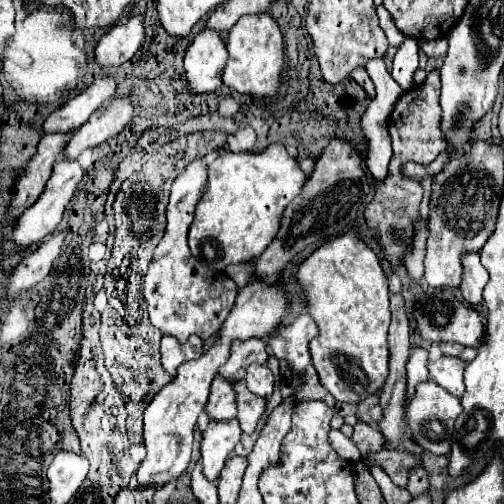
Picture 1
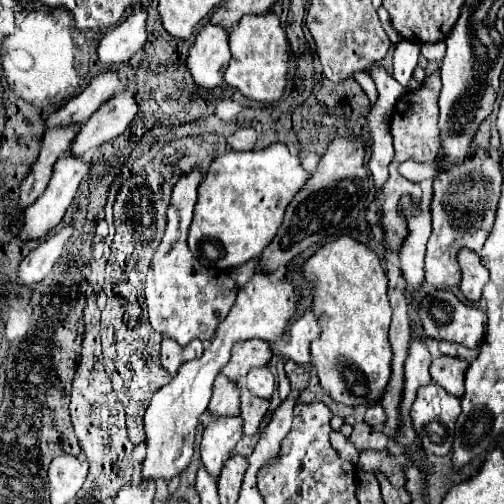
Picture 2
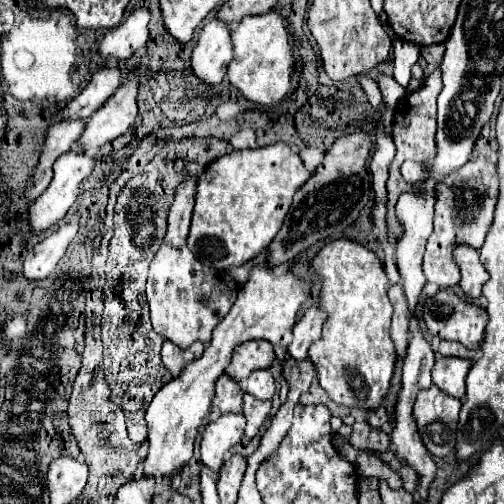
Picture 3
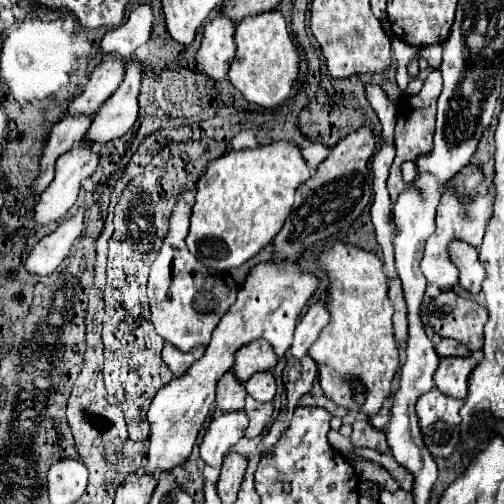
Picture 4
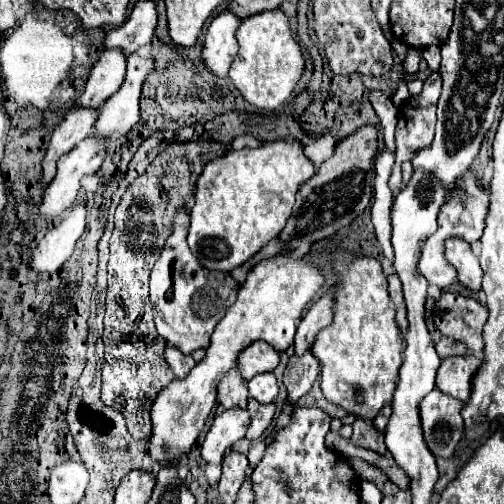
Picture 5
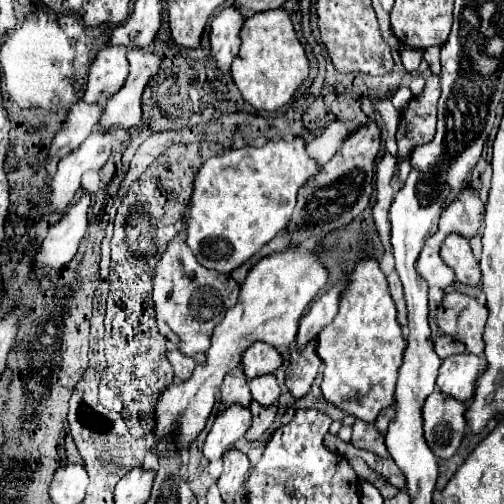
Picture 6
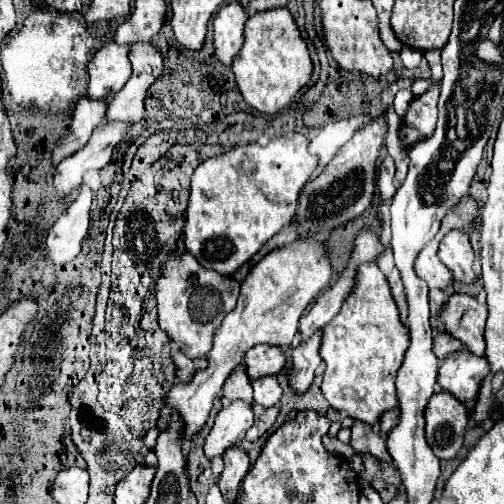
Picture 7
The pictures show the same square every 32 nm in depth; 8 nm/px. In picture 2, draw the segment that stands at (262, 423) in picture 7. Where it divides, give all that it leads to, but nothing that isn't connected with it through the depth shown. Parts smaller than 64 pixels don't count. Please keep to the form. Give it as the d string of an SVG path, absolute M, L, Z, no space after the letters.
M240 388L240 392L242 392L240 416L244 418L244 434L246 434L246 436L254 436L254 434L258 432L260 422L262 422L264 416L268 414L270 402L252 396L246 388Z

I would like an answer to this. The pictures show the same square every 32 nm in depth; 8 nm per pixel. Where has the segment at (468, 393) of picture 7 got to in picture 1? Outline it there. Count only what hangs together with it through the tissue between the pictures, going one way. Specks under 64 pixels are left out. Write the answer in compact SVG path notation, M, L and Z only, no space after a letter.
M442 356L434 362L430 362L430 378L440 384L442 388L446 388L450 394L454 396L462 396L464 394L464 368L466 362L464 360L456 360L452 356Z

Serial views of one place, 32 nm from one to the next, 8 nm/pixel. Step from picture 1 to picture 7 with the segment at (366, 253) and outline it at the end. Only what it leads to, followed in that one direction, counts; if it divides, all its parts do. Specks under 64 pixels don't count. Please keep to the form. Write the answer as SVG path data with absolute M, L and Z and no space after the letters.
M362 264L360 272L358 272L356 288L352 290L352 296L348 296L340 314L324 328L320 356L326 364L326 370L324 370L324 380L322 380L320 390L322 390L324 398L328 400L328 404L334 410L338 410L354 420L360 420L370 426L378 424L384 412L394 410L398 406L394 382L396 382L396 372L408 350L408 344L410 344L410 332L408 332L408 326L400 320L398 306L392 298L386 276L382 274L382 270L376 264Z

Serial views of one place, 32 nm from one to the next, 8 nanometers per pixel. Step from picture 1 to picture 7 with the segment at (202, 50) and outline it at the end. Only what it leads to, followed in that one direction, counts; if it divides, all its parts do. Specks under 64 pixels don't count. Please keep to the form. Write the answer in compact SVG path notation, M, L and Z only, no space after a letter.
M230 2L218 10L214 18L214 46L216 56L230 66L234 56L240 52L244 44L244 24L248 14L240 2Z

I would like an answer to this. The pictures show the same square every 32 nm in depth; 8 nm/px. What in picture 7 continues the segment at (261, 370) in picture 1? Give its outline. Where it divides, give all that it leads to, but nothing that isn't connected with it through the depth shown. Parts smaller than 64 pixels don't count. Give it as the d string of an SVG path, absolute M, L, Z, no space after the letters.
M264 376L260 380L252 380L252 388L254 388L254 402L264 408L276 406L282 398L282 388L274 376Z

